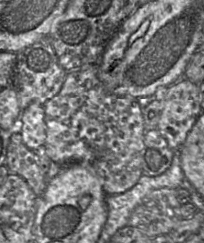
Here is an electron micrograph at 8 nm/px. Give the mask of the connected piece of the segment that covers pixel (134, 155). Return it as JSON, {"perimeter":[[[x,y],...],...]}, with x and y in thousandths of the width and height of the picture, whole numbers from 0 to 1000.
{"perimeter":[[[480,263],[328,296],[299,370],[216,432],[225,576],[216,609],[245,658],[299,683],[387,675],[490,737],[525,807],[608,794],[701,720],[706,519],[696,440],[652,399],[583,399],[529,379],[480,321]]]}

